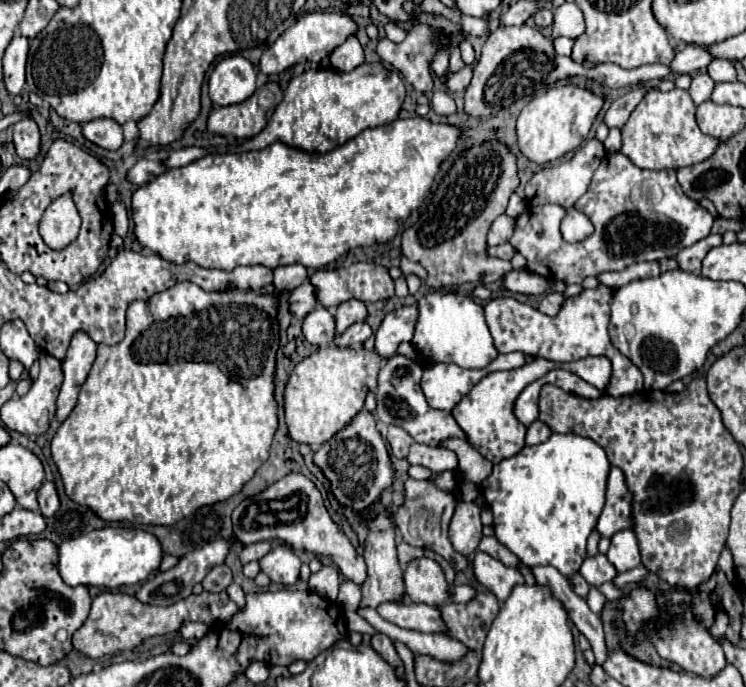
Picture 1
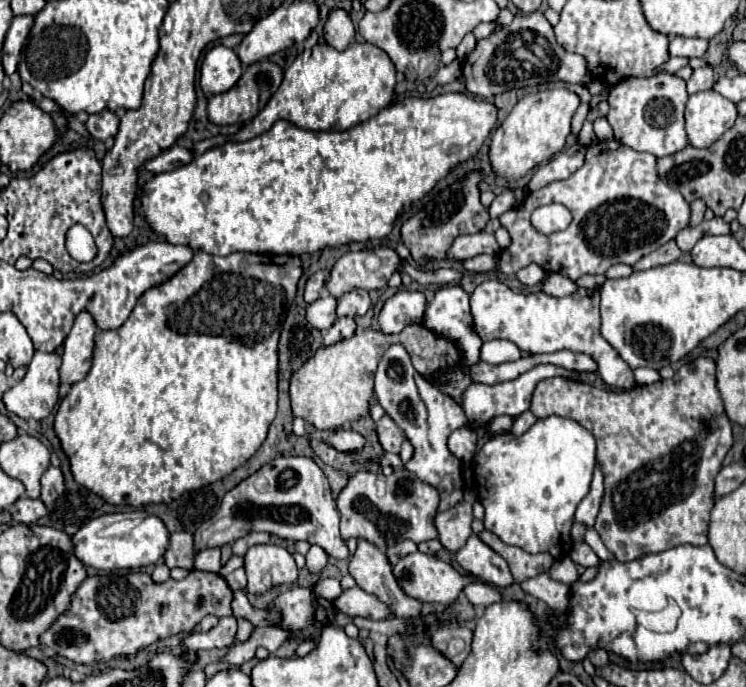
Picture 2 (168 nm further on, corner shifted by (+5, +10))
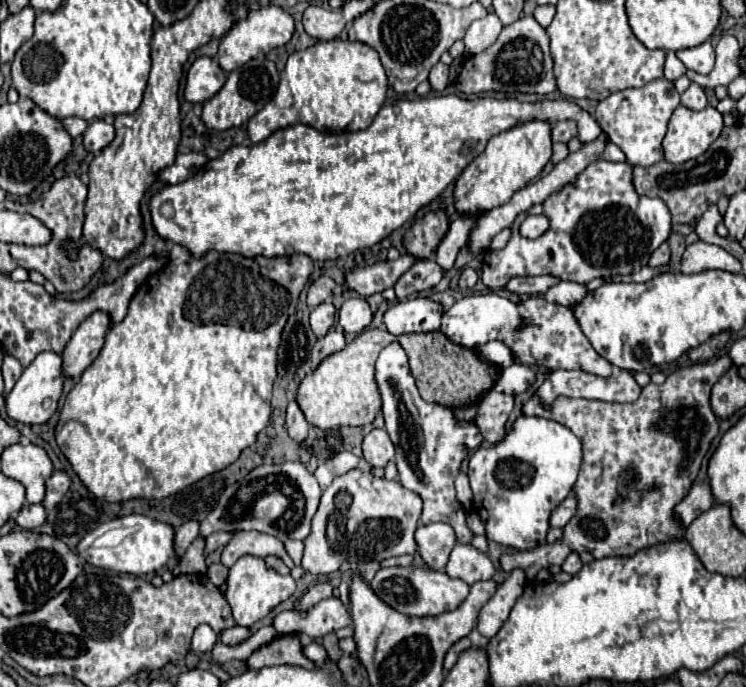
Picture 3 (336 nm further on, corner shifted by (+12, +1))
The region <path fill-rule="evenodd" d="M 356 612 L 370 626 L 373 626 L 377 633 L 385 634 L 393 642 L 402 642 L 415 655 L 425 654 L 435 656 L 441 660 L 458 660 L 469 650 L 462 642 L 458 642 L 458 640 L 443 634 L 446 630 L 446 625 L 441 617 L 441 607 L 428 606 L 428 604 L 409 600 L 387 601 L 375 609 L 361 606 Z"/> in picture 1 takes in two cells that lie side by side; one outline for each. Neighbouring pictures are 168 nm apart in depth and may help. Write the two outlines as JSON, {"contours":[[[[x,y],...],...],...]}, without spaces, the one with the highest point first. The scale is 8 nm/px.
{"contours":[[[[405,600],[387,601],[375,610],[384,621],[407,630],[420,633],[443,633],[446,630],[441,617],[441,607]]],[[[361,606],[356,612],[373,626],[377,633],[385,634],[393,642],[402,642],[415,655],[425,654],[441,660],[458,660],[469,650],[462,642],[443,633],[420,633],[395,626],[384,621],[374,608]]]]}

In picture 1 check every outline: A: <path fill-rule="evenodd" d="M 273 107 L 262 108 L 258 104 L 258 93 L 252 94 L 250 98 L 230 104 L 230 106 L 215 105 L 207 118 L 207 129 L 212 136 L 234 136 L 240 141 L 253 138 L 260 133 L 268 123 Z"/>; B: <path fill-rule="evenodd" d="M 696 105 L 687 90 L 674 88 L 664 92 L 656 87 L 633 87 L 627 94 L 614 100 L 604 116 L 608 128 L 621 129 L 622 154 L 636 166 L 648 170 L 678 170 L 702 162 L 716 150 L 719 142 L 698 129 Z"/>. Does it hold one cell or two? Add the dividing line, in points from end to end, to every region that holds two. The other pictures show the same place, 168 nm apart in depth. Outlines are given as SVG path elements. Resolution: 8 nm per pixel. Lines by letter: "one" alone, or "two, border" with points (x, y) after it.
A: one
B: two, border (650, 86), (633, 108), (621, 129)

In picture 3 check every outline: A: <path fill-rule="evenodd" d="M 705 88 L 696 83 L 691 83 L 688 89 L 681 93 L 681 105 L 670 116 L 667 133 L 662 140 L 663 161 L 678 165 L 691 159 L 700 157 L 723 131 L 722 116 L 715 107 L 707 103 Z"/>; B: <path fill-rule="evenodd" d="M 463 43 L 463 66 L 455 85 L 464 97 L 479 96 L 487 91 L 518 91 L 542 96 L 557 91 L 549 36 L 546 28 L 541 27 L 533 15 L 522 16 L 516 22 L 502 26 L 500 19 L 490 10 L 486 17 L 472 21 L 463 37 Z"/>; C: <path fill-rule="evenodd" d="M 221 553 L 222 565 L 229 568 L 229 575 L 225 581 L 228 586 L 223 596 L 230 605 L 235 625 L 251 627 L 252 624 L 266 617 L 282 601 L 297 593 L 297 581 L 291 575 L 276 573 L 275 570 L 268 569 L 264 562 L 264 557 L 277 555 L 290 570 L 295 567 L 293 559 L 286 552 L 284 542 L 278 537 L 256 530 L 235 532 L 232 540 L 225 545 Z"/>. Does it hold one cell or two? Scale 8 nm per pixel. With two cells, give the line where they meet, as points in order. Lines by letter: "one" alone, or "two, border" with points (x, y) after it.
A: two, border (681, 104), (693, 110), (700, 110), (706, 105), (708, 106)
B: two, border (503, 26), (495, 40), (486, 48), (464, 57)
C: two, border (262, 558), (252, 554), (244, 554), (229, 568)

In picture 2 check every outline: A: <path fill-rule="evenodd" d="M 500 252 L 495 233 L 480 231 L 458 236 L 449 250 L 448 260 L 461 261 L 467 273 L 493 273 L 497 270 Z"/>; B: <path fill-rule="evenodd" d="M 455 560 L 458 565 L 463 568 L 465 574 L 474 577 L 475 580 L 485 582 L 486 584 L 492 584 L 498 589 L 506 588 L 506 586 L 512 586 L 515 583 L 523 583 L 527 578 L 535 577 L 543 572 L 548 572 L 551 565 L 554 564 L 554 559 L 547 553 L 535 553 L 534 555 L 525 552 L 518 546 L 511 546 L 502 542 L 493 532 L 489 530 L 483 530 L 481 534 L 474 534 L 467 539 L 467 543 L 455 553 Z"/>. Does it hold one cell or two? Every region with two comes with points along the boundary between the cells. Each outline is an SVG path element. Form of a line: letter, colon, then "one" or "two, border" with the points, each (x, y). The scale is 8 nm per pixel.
A: two, border (497, 255), (478, 253), (461, 261)
B: two, border (479, 535), (478, 537), (506, 562), (516, 582)

